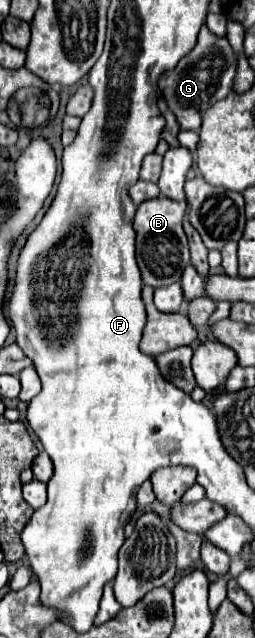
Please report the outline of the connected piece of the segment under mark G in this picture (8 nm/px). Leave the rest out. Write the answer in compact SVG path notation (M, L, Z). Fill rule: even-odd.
M202 26L194 50L188 56L184 56L184 60L180 60L178 66L162 78L164 100L170 106L170 110L176 114L182 130L200 128L202 120L198 120L198 114L206 112L216 100L232 92L234 74L236 74L236 56L228 40L214 36L206 26Z

